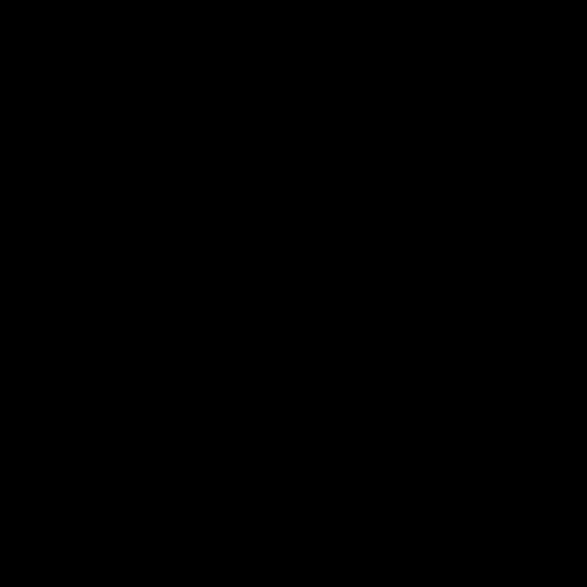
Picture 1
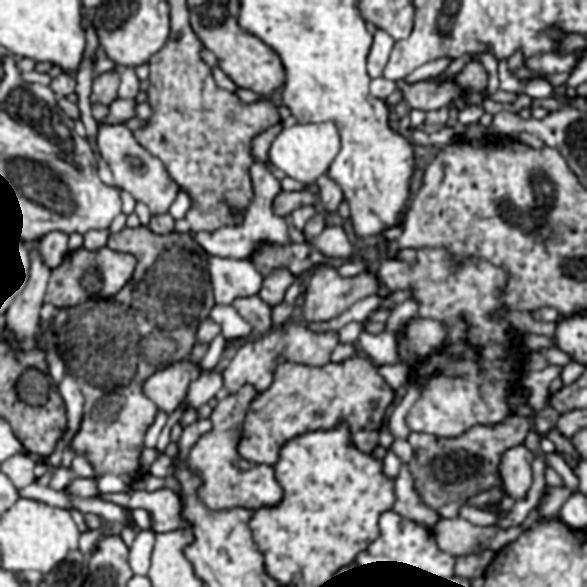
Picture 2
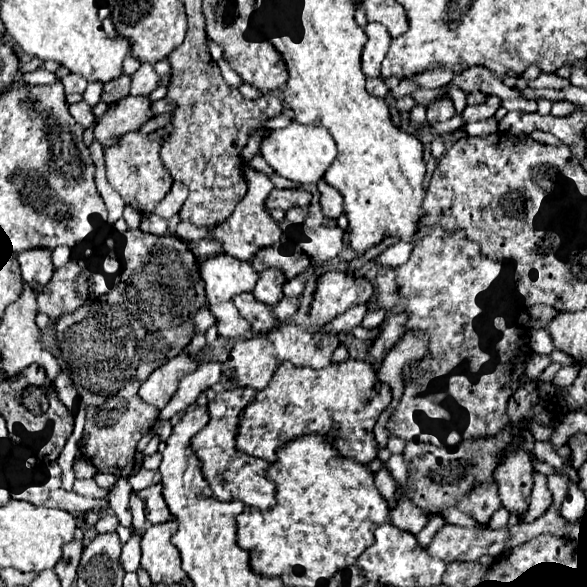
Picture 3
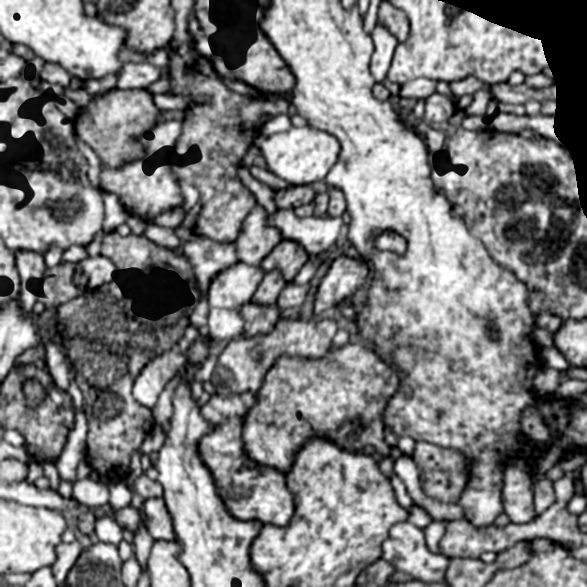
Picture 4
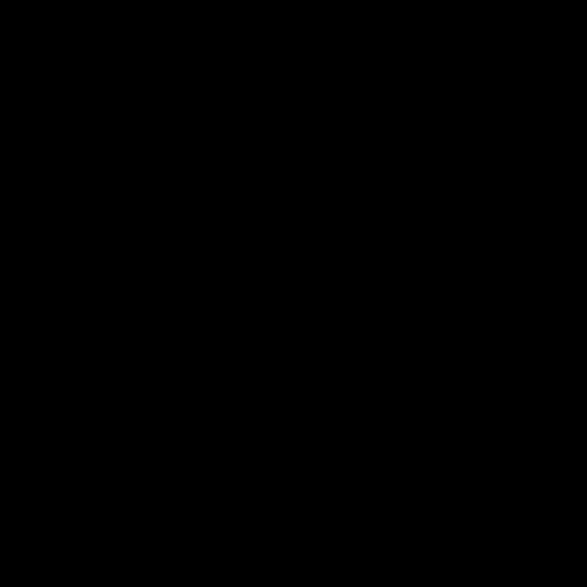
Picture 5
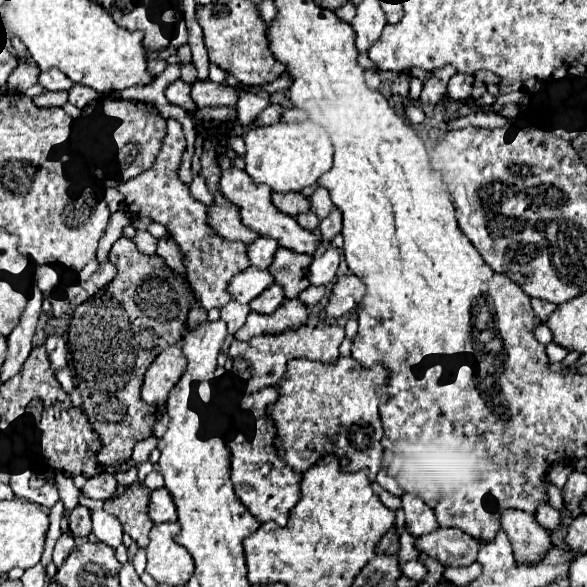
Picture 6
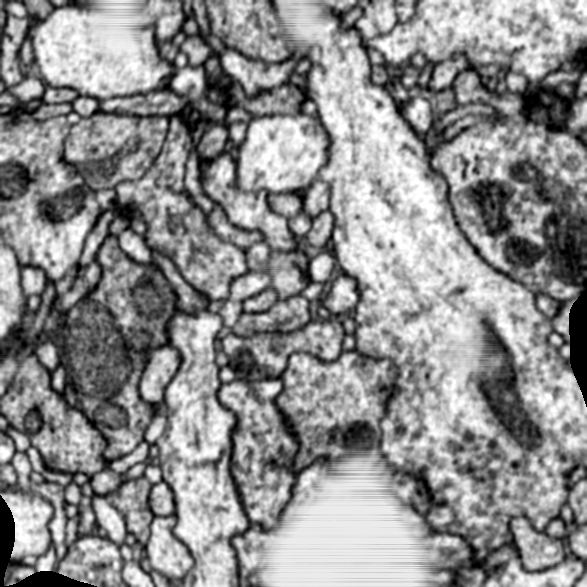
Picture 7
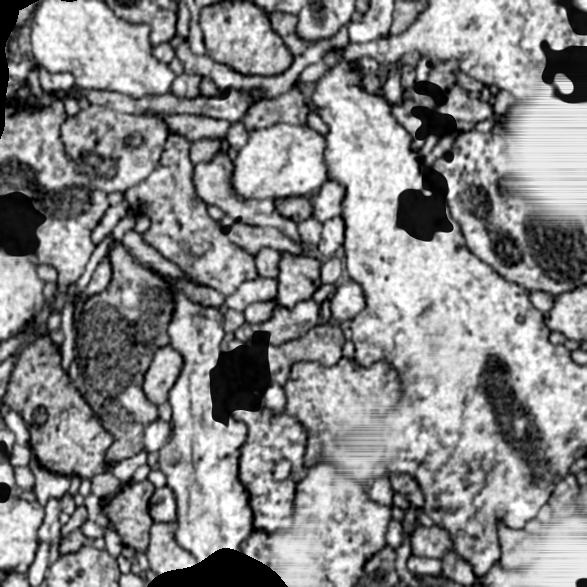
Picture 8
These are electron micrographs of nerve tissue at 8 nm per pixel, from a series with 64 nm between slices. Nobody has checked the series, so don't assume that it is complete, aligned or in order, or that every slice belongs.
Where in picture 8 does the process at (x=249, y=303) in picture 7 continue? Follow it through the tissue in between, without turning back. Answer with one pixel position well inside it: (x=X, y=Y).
(x=258, y=313)

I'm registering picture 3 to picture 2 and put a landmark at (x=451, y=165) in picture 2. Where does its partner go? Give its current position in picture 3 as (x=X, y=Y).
(x=459, y=166)

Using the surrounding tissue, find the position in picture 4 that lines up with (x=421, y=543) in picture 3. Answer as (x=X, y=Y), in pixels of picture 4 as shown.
(x=433, y=537)

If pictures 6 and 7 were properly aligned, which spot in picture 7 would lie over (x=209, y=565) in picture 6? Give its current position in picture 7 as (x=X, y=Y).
(x=205, y=561)

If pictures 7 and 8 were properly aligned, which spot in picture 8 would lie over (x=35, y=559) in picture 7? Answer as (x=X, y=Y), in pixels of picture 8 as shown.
(x=27, y=569)

